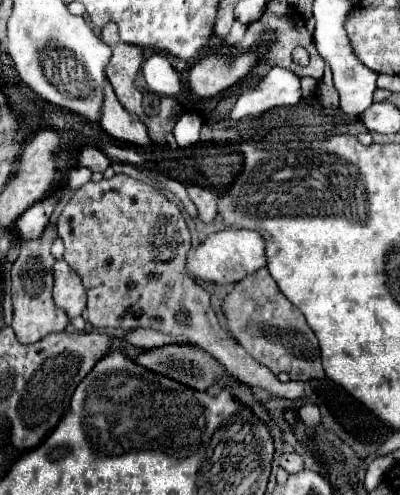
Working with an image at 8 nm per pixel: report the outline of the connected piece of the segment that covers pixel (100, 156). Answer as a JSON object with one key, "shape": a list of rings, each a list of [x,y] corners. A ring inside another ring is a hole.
{"shape":[[[83,146],[80,152],[79,164],[90,168],[92,172],[103,173],[110,165],[110,160],[98,147]]]}

